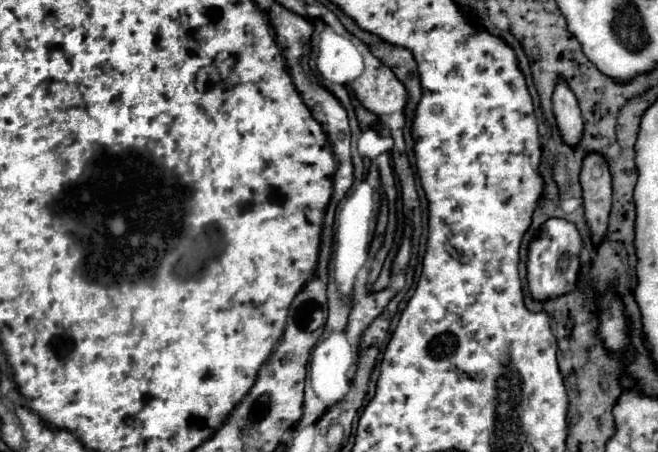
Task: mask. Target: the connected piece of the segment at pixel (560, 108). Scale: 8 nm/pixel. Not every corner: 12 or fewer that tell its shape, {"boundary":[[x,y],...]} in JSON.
{"boundary":[[563,80],[553,94],[553,114],[563,142],[575,148],[583,118]]}

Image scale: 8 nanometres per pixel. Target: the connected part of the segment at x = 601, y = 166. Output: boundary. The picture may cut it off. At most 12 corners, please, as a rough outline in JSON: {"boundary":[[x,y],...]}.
{"boundary":[[601,154],[581,170],[585,220],[599,246],[611,210],[611,174]]}

